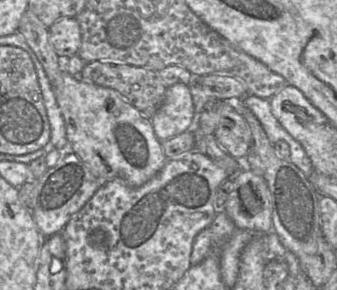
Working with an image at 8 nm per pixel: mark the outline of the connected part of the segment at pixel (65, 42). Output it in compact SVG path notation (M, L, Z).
M62 18L48 30L50 44L59 58L70 58L78 53L81 45L81 31L76 18Z

